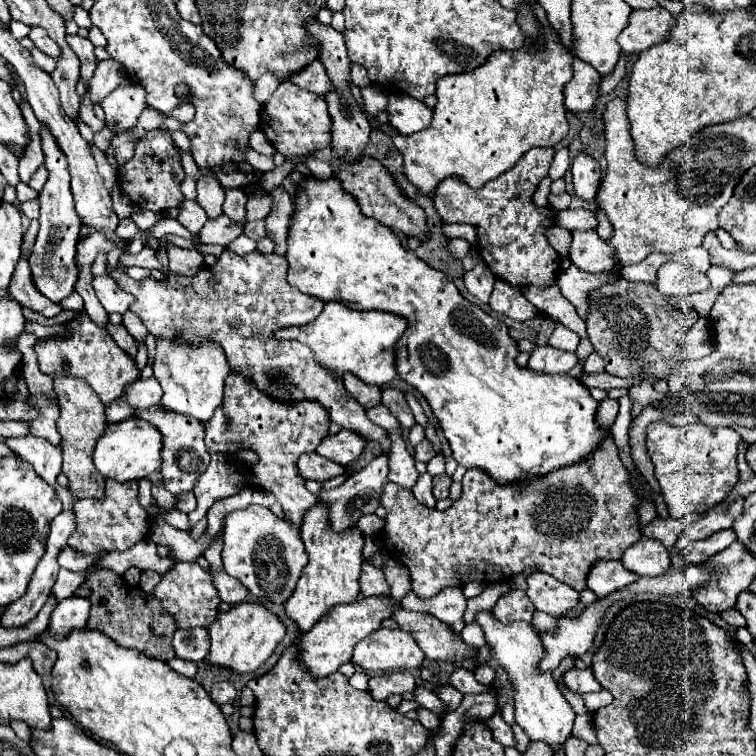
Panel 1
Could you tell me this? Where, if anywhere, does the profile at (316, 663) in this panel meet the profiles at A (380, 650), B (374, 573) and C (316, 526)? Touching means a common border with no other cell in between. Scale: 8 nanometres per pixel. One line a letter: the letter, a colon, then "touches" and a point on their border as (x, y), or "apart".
A: touches (361, 640)
B: touches (378, 596)
C: touches (327, 613)

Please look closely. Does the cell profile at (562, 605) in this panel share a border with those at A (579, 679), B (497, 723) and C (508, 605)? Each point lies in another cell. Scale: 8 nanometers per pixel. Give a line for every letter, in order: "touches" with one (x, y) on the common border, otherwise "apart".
A: apart
B: apart
C: touches (530, 599)

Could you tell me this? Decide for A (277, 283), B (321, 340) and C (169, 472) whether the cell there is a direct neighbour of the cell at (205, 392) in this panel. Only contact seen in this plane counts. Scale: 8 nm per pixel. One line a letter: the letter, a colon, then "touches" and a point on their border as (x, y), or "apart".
A: touches (216, 344)
B: apart
C: touches (186, 415)

